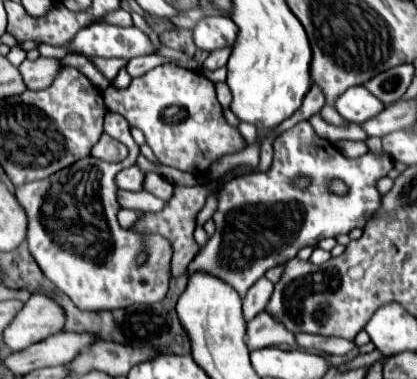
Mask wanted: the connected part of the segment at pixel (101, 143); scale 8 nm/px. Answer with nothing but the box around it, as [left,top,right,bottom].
[92,132,128,162]

